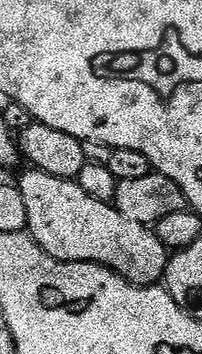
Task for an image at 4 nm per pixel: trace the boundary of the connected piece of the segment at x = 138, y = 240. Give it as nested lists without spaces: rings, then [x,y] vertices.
[[[35,169],[25,170],[25,175],[18,180],[18,186],[26,201],[26,212],[29,218],[27,230],[32,240],[50,257],[60,263],[98,263],[101,267],[109,267],[135,287],[151,287],[159,284],[168,268],[170,252],[158,241],[155,230],[149,224],[129,221],[112,203],[94,201],[81,189],[79,182],[71,179],[50,177],[50,173],[42,173]]]

